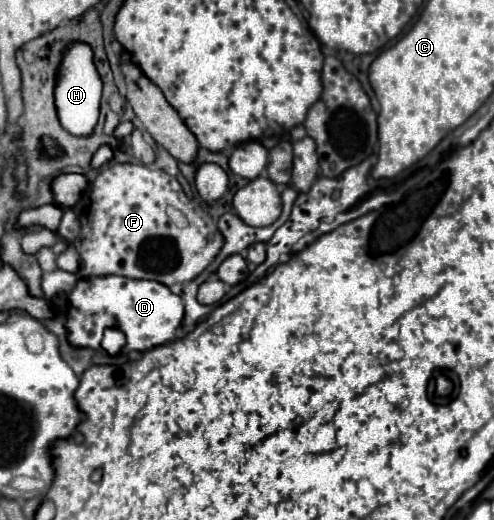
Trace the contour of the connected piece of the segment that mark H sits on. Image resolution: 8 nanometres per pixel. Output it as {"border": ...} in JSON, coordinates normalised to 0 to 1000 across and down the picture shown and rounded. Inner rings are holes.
{"border":[[[150,83],[134,94],[130,117],[121,125],[117,156],[113,156],[113,206],[121,237],[146,260],[182,260],[202,217],[202,183],[206,183],[206,156],[186,117],[186,94],[170,83]]]}

